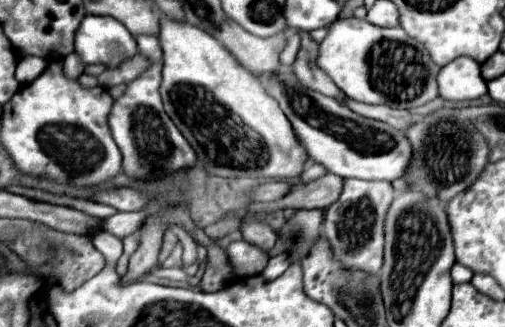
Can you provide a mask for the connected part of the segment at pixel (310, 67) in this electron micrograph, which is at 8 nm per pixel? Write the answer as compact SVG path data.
M300 33L302 37L302 47L300 47L300 53L298 53L298 61L294 63L294 73L298 75L300 83L304 83L304 87L308 89L314 89L314 91L320 91L322 95L326 97L332 97L336 99L338 103L344 103L346 101L346 95L332 83L332 79L320 71L316 67L316 49L318 49L318 43L314 43L308 33Z

